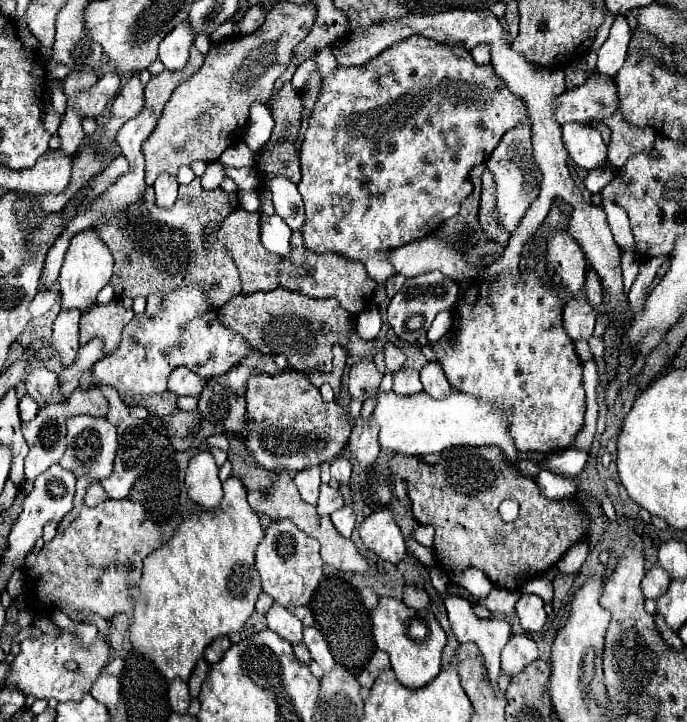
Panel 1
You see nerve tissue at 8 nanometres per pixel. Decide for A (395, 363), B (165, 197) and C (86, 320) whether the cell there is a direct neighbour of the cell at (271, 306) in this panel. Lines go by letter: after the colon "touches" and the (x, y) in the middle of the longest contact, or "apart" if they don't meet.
A: apart
B: apart
C: apart

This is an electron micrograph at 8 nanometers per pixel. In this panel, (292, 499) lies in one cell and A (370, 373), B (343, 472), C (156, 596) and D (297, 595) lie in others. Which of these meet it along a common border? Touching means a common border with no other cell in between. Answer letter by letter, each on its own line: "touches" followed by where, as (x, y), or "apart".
A: apart
B: apart
C: touches (248, 503)
D: touches (304, 533)

